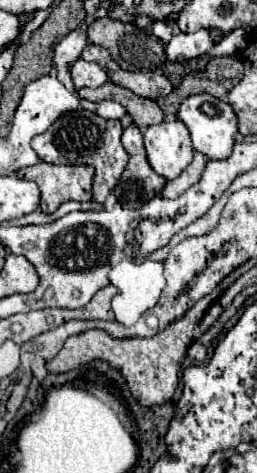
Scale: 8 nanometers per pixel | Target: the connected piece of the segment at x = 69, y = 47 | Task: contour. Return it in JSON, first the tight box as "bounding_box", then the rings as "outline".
{"bounding_box":[55,17,94,92],"outline":[[[94,17],[87,18],[81,26],[77,26],[71,34],[67,34],[61,44],[55,46],[55,68],[57,68],[57,78],[65,84],[65,88],[71,88],[71,92],[77,92],[75,86],[71,84],[71,78],[67,74],[67,68],[81,56],[83,48],[87,46],[87,27],[94,20]]]}

